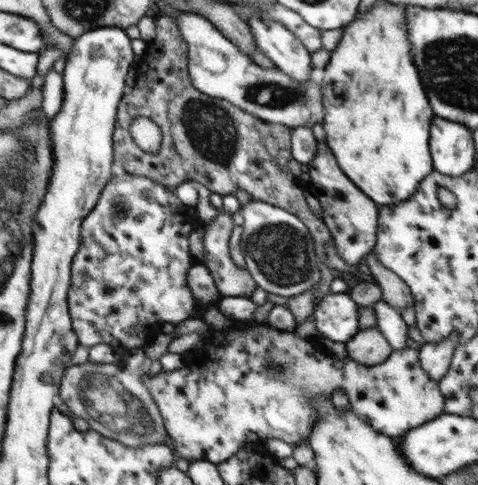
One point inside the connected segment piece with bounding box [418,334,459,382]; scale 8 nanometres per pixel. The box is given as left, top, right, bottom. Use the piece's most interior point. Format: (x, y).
(435, 358)

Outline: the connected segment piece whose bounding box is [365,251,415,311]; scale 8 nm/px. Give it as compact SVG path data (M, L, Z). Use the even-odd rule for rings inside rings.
M370 251L365 260L371 272L371 279L377 282L382 289L382 298L390 306L402 310L405 306L415 303L409 286L387 266L384 266L374 251Z

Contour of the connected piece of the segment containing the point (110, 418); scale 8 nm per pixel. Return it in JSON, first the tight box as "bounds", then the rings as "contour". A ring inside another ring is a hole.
{"bounds":[58,348,166,448],"contour":[[[144,348],[133,350],[133,358],[123,368],[119,364],[94,364],[87,361],[80,366],[70,365],[59,382],[58,401],[64,401],[74,416],[81,416],[88,422],[89,428],[99,432],[102,437],[111,438],[123,445],[140,448],[149,444],[166,444],[166,429],[164,421],[154,403],[152,395],[143,385],[144,375],[148,371],[148,359]]]}

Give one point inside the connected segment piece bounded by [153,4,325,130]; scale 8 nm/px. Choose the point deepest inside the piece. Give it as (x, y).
(218, 68)

